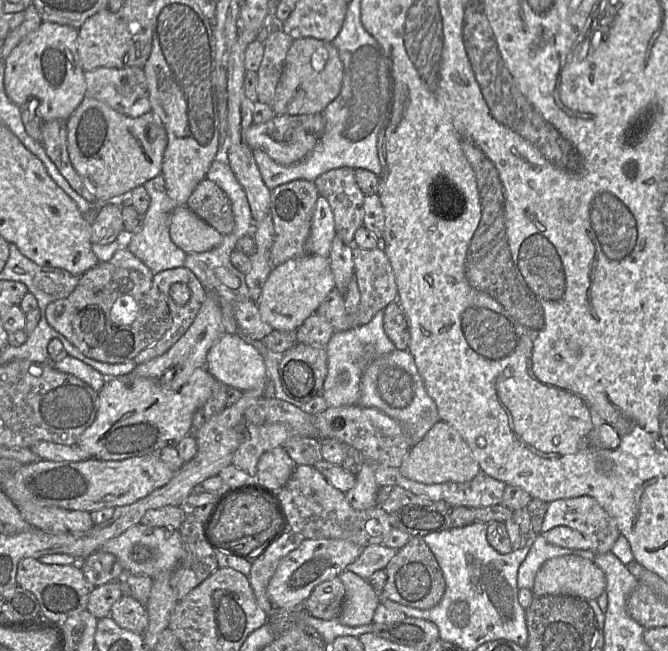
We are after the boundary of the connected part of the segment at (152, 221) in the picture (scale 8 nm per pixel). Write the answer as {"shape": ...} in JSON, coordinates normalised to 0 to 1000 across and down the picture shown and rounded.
{"shape":[[[243,267],[222,276],[214,284],[225,303],[225,313],[208,352],[198,358],[186,376],[211,399],[229,421],[246,415],[275,410],[278,389],[265,379],[253,359],[253,338],[257,324],[263,320],[262,312],[250,300],[247,278]]]}

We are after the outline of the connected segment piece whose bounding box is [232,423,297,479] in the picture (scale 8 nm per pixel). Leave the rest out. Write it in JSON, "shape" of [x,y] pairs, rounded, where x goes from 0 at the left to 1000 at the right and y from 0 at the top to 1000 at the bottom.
{"shape":[[[370,651],[367,673],[352,693],[347,711],[382,736],[392,697],[418,685],[425,687],[427,679],[440,670],[445,670],[443,662],[424,651]]]}

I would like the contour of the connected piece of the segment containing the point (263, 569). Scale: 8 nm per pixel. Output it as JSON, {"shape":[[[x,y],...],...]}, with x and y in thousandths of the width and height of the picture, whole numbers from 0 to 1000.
{"shape":[[[431,814],[376,865],[371,889],[386,929],[400,943],[406,942],[409,932],[400,912],[403,892],[419,862],[436,846],[446,842],[455,828],[454,823]]]}

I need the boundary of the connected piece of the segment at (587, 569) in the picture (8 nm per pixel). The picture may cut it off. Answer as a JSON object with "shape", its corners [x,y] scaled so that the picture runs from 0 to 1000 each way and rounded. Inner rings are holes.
{"shape":[[[843,853],[810,869],[795,908],[799,916],[853,914],[889,922],[906,905],[906,882],[889,863],[865,853]]]}

